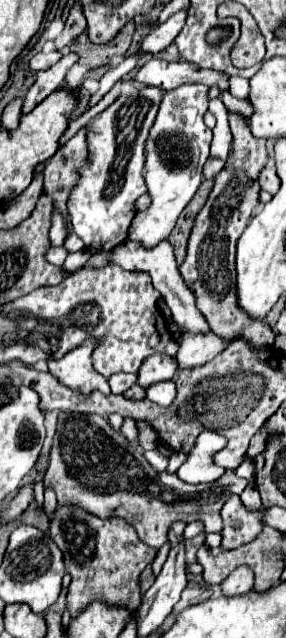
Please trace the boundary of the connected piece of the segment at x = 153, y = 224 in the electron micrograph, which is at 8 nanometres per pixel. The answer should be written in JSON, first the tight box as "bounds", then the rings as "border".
{"bounds":[128,83,212,247],"border":[[[196,83],[182,85],[174,91],[164,93],[158,117],[146,141],[144,179],[152,203],[146,211],[136,213],[130,225],[130,235],[128,235],[130,241],[144,243],[144,247],[156,247],[160,241],[168,239],[170,231],[176,225],[178,215],[200,187],[202,167],[208,159],[208,147],[212,141],[212,131],[204,125],[204,113],[208,111],[206,95],[208,95],[208,87]]]}

